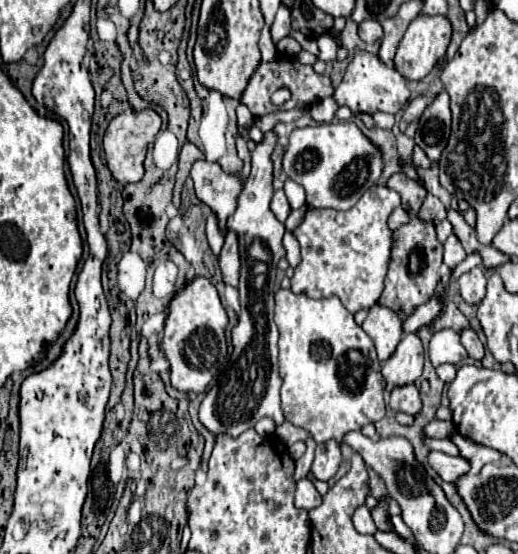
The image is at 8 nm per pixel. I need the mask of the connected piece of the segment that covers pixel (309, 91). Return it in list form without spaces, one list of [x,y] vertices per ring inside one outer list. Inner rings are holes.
[[[275,58],[273,62],[261,62],[259,68],[255,70],[255,74],[251,76],[243,96],[241,96],[241,104],[245,104],[251,114],[255,118],[259,116],[265,116],[265,114],[271,114],[275,110],[291,110],[291,108],[307,108],[327,96],[333,94],[333,84],[331,84],[331,78],[325,76],[325,74],[317,74],[311,66],[305,66],[301,64],[297,58]],[[279,88],[287,88],[291,92],[291,98],[283,104],[283,106],[275,106],[271,102],[271,94]]]

